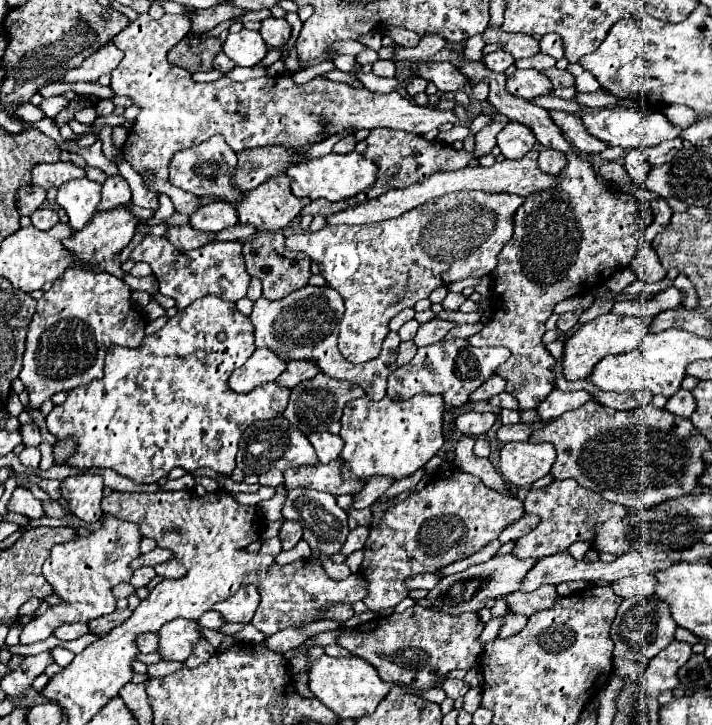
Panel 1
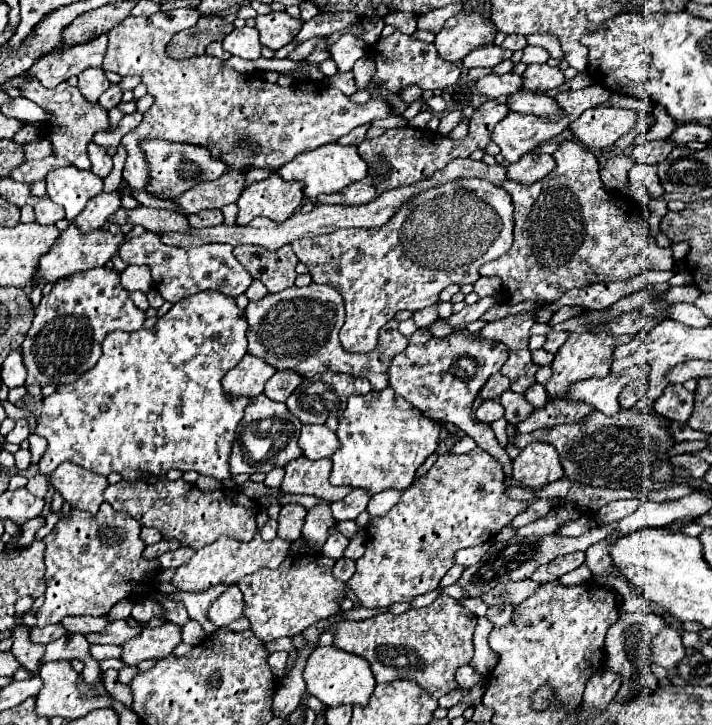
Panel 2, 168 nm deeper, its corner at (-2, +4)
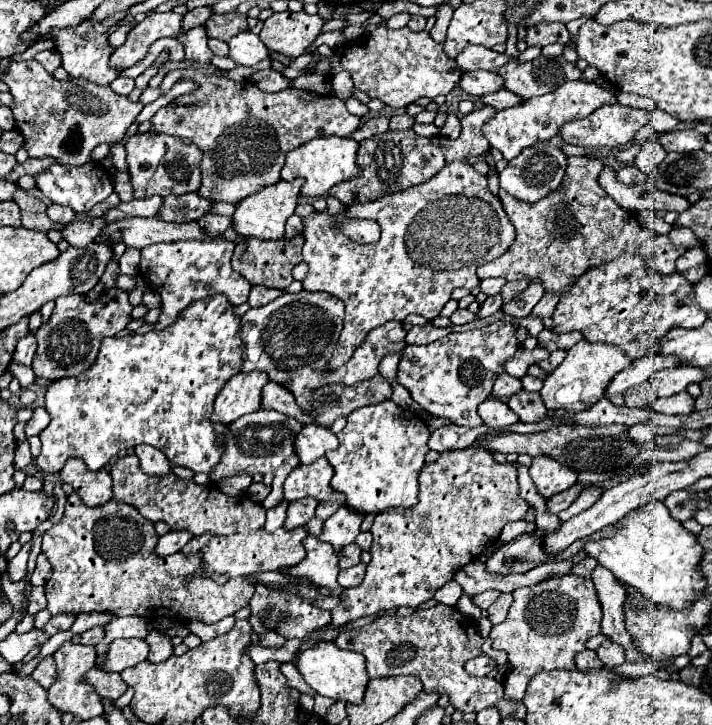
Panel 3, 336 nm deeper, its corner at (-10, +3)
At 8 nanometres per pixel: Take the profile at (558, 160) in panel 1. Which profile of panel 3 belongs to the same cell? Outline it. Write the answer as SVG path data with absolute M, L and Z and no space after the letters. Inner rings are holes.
M540 142L538 146L524 148L518 158L508 162L508 166L500 172L500 188L504 188L508 194L522 202L536 202L560 186L564 172L566 172L564 152L560 148L552 148L550 144Z

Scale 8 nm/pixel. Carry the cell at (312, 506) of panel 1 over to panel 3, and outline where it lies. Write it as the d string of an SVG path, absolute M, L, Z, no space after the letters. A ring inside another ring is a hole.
M358 544L344 546L344 550L340 550L340 554L338 554L340 568L350 568L350 566L356 566L356 564L360 562L360 554L362 554L362 548L360 548Z

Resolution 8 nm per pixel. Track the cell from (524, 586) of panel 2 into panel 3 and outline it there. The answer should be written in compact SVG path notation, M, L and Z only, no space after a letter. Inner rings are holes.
M486 590L484 594L474 596L474 602L480 610L488 610L488 606L492 606L492 602L496 602L496 594L500 594L498 590Z

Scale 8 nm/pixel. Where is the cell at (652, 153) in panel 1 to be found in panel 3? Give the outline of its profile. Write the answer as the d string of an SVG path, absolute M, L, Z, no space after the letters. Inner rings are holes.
M650 140L650 142L644 144L644 148L634 158L634 166L650 176L656 170L656 166L666 158L666 154L668 152L664 150L664 146L660 146L660 142L652 142Z

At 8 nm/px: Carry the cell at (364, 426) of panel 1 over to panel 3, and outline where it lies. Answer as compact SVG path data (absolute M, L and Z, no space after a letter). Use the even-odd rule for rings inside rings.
M392 400L364 406L348 416L346 428L338 434L340 446L326 458L334 468L332 488L346 496L346 504L362 514L388 508L410 508L418 500L418 476L424 468L430 430L416 416Z

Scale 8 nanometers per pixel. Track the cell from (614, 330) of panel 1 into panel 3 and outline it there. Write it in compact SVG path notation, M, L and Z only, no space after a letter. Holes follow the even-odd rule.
M580 340L568 350L568 356L564 362L546 376L544 386L540 390L540 396L544 400L544 406L548 410L586 410L596 404L598 398L604 396L604 390L608 382L620 372L626 370L626 366L632 364L632 358L624 354L620 348L612 344L592 344L588 340Z

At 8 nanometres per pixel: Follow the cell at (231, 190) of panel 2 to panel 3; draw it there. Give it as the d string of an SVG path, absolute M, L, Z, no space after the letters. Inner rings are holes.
M190 192L184 196L168 196L164 198L160 218L168 222L192 222L206 216L212 206L214 202L200 198L198 192Z

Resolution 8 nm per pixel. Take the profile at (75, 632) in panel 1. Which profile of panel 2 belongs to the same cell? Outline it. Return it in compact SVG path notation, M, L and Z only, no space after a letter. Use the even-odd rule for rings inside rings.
M60 623L48 625L48 627L34 627L34 629L30 629L30 641L48 645L48 643L60 639L64 633L66 633L66 629Z

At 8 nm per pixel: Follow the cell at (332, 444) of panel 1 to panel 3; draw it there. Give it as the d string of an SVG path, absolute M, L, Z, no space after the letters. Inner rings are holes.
M308 424L296 436L296 454L302 464L312 464L318 458L326 456L326 452L336 450L338 438L330 428Z

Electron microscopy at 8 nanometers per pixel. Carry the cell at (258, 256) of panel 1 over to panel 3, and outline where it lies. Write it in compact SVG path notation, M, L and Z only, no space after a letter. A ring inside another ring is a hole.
M302 236L290 240L292 244L282 244L282 240L258 240L258 238L244 238L236 244L232 256L232 268L248 278L250 284L262 284L268 288L286 290L292 284L292 268L302 262Z

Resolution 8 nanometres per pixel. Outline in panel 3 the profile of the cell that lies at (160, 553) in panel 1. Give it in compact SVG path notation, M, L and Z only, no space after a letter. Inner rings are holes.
M186 530L168 532L168 534L164 534L164 536L158 540L154 552L156 552L158 556L162 556L162 558L164 558L164 556L170 556L170 554L176 554L176 552L182 550L184 544L190 542L190 538L192 538L192 534L186 532Z

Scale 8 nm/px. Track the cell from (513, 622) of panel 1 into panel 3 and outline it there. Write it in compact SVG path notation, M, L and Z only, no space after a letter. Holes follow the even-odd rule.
M500 594L500 598L488 608L488 620L492 624L504 622L504 618L508 616L510 606L512 606L512 594Z

